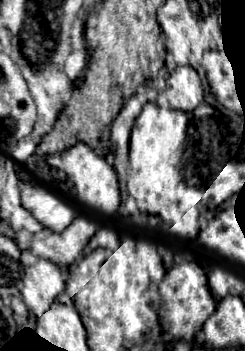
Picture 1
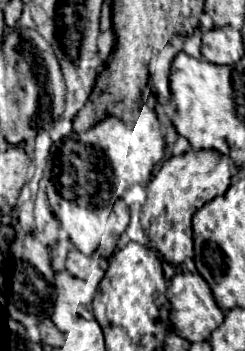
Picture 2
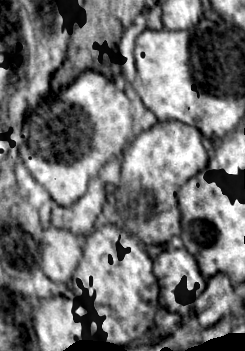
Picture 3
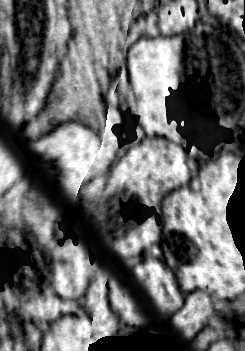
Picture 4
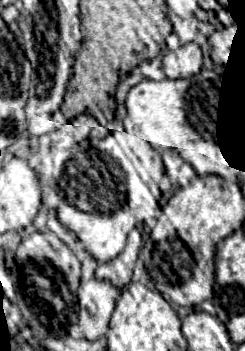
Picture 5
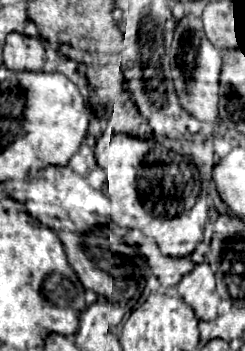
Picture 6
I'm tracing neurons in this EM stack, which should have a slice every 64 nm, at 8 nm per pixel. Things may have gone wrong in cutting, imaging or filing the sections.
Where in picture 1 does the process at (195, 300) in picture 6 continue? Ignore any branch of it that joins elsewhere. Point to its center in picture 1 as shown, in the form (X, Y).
(44, 279)

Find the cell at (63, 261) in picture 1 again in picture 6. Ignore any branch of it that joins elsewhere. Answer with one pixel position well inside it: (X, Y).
(169, 271)

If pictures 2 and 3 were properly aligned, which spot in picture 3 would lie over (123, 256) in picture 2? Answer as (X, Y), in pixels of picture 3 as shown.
(103, 237)

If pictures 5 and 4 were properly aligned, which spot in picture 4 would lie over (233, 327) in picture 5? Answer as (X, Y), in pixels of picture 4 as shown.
(182, 274)

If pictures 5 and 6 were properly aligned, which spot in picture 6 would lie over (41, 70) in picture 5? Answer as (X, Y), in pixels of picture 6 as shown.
(158, 74)

